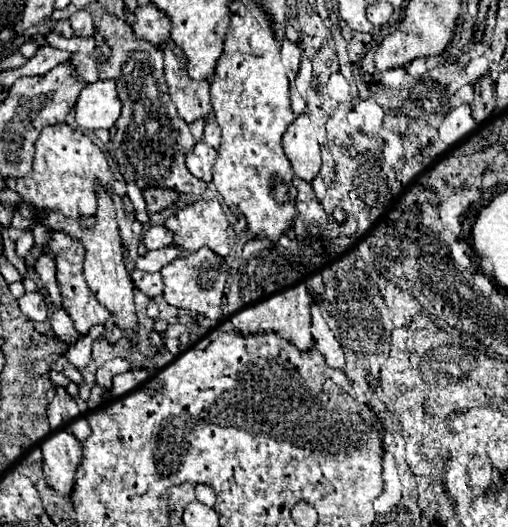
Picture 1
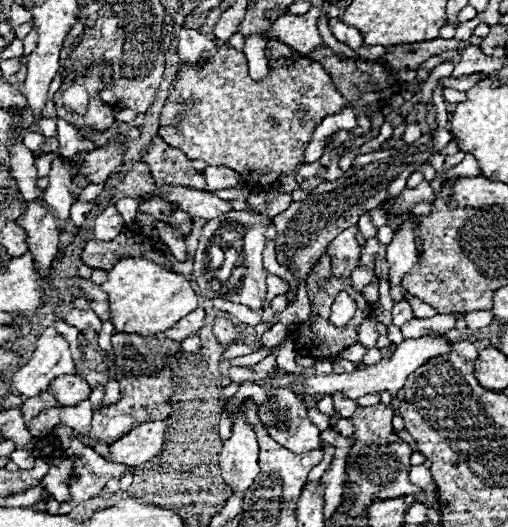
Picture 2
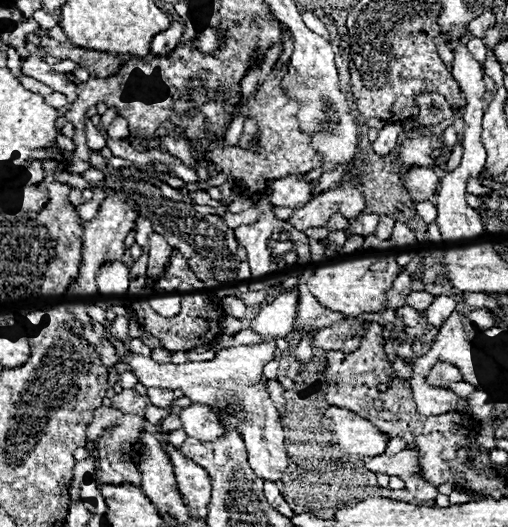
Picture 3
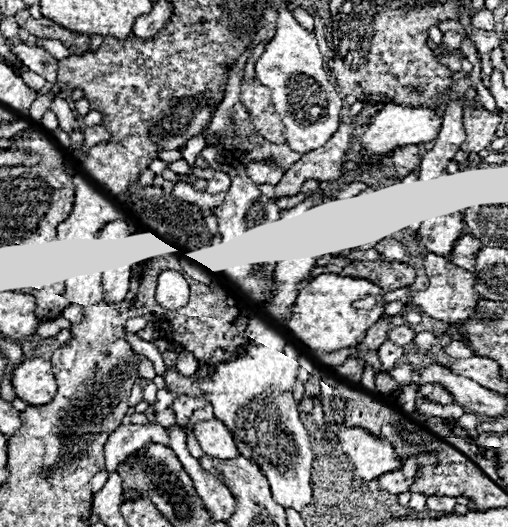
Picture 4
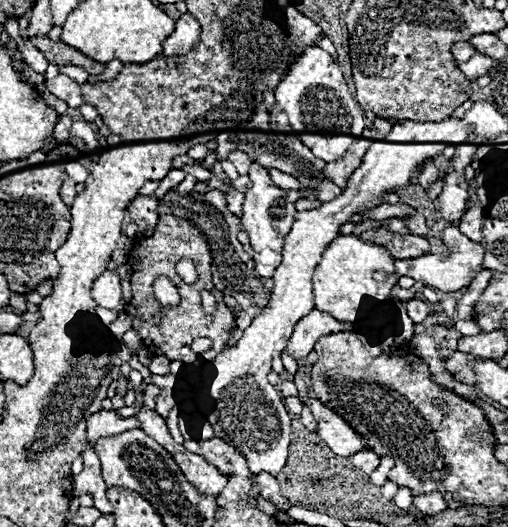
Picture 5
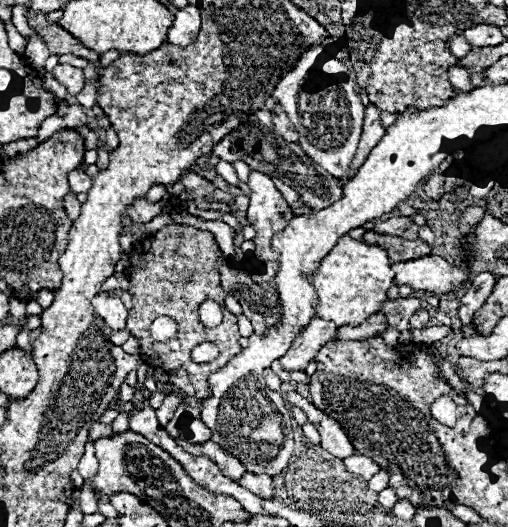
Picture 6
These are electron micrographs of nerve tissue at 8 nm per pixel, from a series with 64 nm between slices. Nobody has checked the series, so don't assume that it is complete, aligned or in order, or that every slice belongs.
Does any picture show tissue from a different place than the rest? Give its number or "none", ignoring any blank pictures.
1

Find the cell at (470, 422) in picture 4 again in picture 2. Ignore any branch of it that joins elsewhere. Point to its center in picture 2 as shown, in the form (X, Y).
(45, 401)

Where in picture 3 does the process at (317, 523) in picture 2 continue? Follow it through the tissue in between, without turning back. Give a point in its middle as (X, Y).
(194, 482)

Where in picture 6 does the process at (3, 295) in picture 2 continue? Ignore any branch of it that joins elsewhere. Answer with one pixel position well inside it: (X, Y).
(432, 274)

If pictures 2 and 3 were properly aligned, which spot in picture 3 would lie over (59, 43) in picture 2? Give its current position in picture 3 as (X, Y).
(450, 52)

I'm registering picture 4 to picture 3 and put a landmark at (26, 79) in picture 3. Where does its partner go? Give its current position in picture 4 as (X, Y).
(5, 59)

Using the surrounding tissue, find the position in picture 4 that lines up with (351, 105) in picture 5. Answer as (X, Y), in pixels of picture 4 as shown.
(332, 88)

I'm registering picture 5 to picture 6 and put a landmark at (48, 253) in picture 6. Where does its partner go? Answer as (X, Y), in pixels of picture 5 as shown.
(47, 242)

